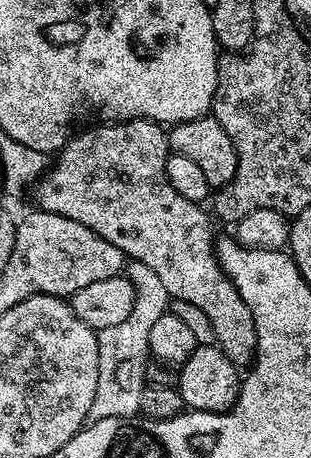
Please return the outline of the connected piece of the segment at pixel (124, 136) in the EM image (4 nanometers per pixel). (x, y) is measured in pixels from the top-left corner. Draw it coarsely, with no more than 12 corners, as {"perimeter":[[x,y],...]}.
{"perimeter":[[80,129],[34,205],[85,224],[197,304],[237,368],[259,346],[168,131]]}

